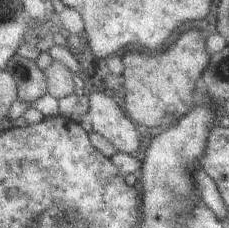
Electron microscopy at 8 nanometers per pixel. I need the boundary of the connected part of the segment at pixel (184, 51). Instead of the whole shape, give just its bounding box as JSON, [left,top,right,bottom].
[125,31,213,129]

